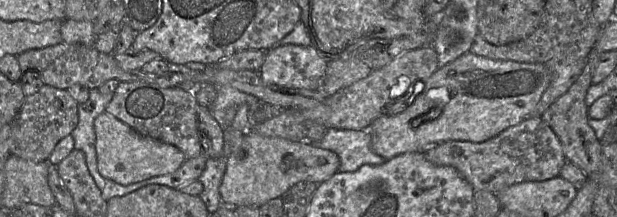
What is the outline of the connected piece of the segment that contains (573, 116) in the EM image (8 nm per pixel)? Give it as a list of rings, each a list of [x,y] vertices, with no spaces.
[[[594,48],[588,55],[587,62],[573,85],[568,91],[553,102],[540,116],[541,119],[554,131],[561,142],[563,153],[567,162],[578,166],[588,177],[600,170],[601,165],[601,143],[594,130],[590,127],[588,120],[588,106],[586,94],[593,84],[592,76],[598,62],[600,53]]]

